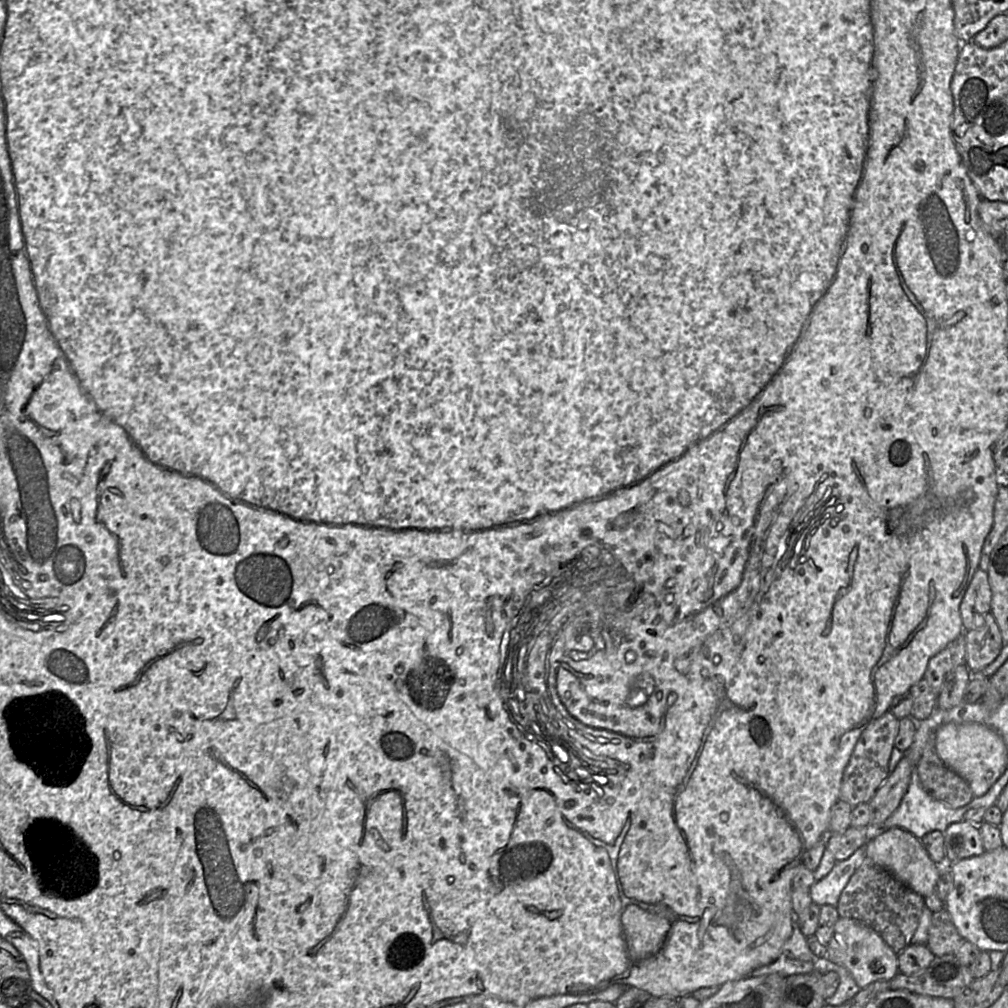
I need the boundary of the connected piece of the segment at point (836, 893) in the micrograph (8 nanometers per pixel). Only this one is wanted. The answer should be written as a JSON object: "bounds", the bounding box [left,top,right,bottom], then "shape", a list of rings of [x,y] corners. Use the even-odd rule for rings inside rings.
{"bounds":[809,844,866,907],"shape":[[[866,844],[859,847],[847,859],[836,861],[831,871],[822,879],[815,881],[809,889],[812,902],[836,907],[840,894],[850,877],[866,857]]]}

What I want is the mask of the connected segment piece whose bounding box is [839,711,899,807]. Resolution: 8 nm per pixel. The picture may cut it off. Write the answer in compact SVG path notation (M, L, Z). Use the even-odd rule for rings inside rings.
M887 711L872 720L862 731L845 766L839 789L839 799L848 802L852 807L860 803L868 803L872 799L890 774L889 761L898 726L898 719L890 711Z

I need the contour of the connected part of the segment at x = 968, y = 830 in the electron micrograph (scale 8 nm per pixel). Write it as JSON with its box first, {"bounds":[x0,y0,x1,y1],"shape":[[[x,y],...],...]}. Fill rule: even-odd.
{"bounds":[943,820,985,862],"shape":[[[962,820],[950,824],[943,832],[945,855],[952,862],[979,856],[985,851],[978,825]]]}

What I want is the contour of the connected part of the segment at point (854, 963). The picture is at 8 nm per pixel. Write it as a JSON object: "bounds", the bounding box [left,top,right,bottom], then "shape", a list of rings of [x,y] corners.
{"bounds":[826,917,898,989],"shape":[[[847,917],[838,918],[826,958],[847,969],[860,989],[875,981],[890,981],[898,974],[897,954],[871,927]]]}

